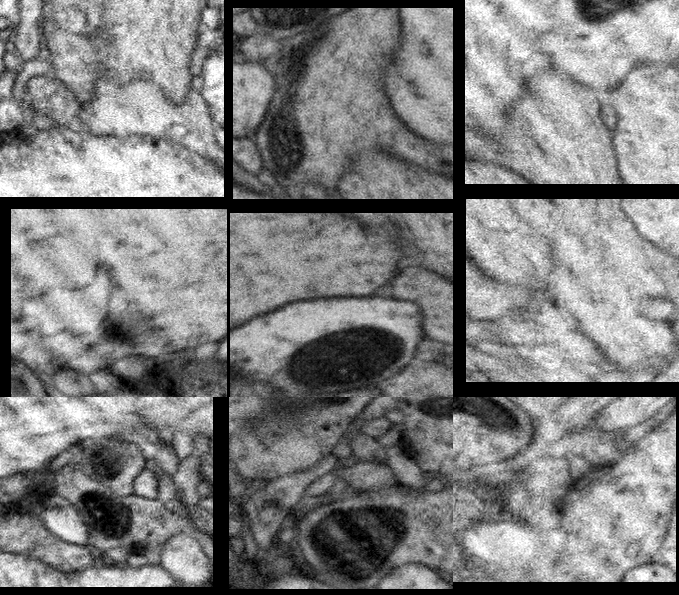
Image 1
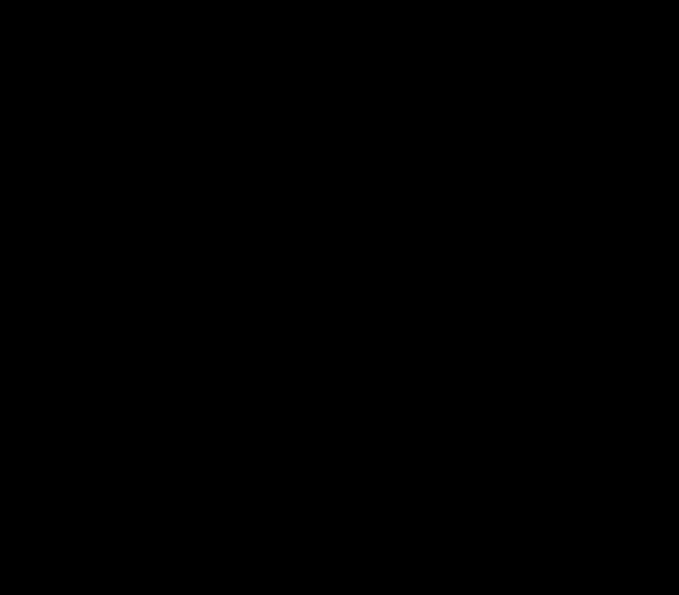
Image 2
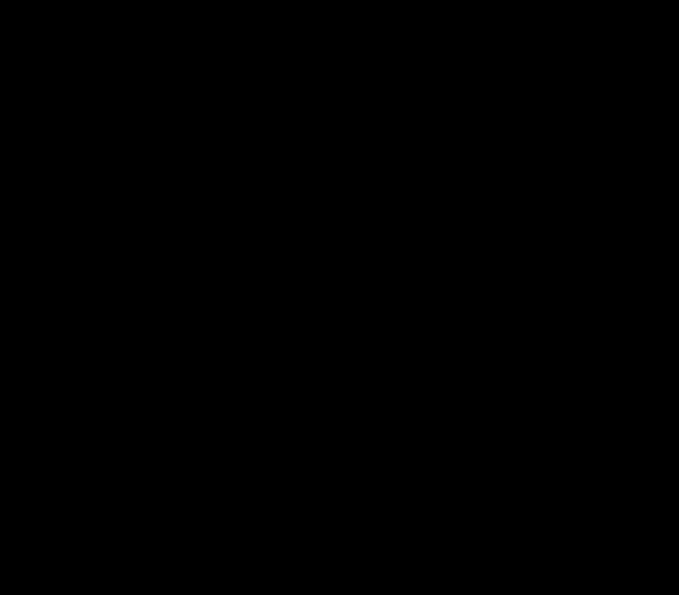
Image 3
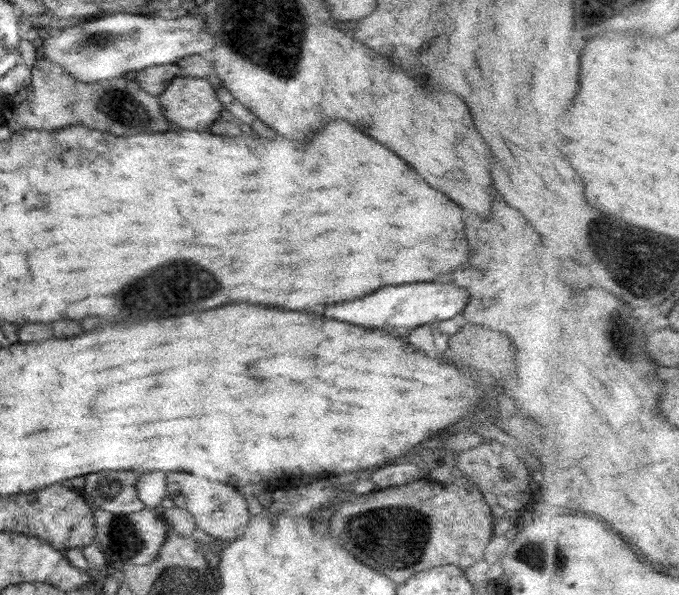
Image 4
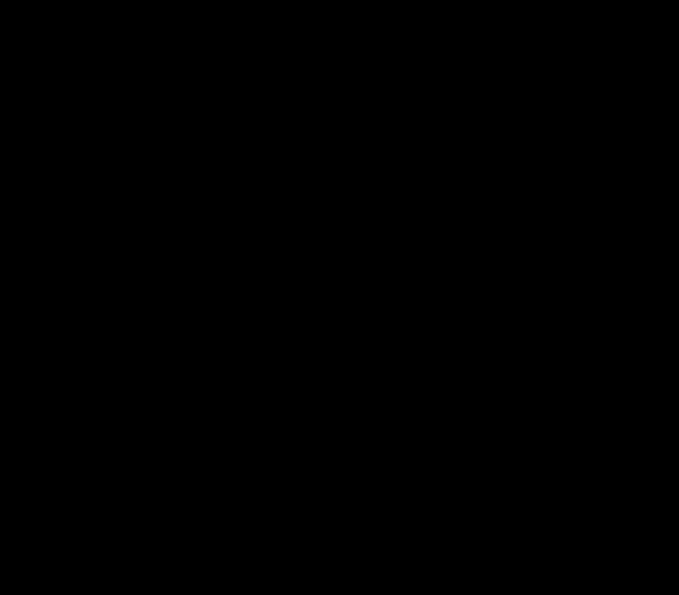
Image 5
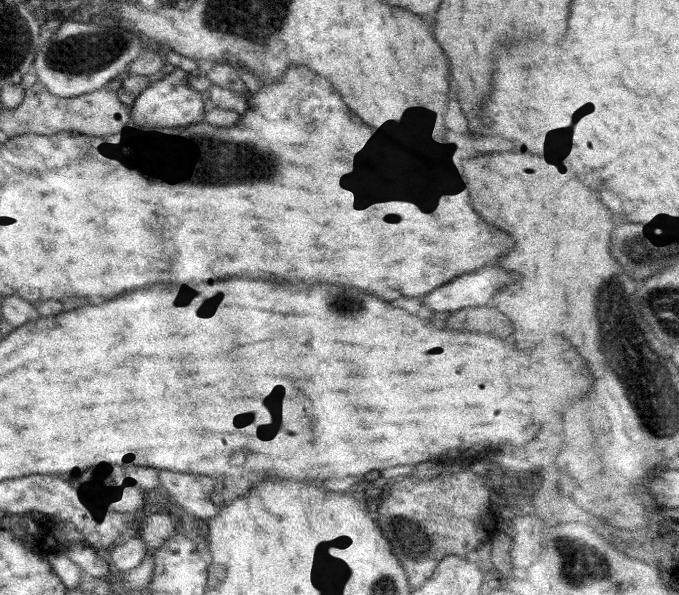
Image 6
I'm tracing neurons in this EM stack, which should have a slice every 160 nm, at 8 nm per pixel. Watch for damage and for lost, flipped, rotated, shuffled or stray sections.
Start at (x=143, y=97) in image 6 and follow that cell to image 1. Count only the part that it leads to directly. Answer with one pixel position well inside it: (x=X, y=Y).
(x=241, y=89)

